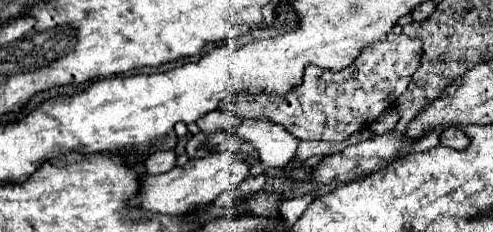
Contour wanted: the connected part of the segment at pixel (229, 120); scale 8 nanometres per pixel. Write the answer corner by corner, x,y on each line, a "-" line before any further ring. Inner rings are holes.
215,109
215,111
203,115
203,117
197,121
199,129
205,131
205,133
235,129
239,123
241,123
241,117
237,117
237,115
229,113
229,111
223,111
223,109

